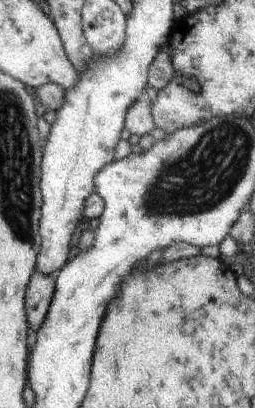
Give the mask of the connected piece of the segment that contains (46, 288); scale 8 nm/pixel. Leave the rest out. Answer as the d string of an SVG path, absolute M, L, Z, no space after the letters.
M35 270L27 285L24 305L28 323L37 330L54 295L54 279Z

